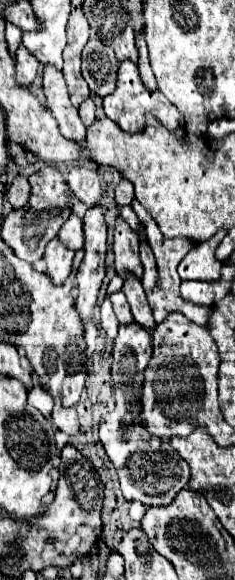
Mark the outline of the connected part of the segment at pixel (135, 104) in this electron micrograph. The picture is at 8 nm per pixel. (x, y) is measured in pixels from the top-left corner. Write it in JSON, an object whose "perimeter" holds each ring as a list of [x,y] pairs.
{"perimeter":[[[122,62],[120,70],[118,70],[118,82],[116,82],[116,90],[112,94],[108,94],[104,98],[104,114],[116,122],[124,132],[142,132],[146,126],[146,114],[154,114],[162,126],[166,126],[168,130],[176,132],[182,124],[184,124],[184,116],[178,112],[178,108],[172,102],[166,102],[166,96],[162,92],[148,92],[140,80],[138,68],[132,62]]]}

